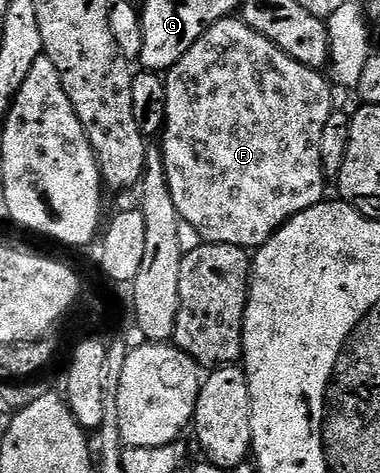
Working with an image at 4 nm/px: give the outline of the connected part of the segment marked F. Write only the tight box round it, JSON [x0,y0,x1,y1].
[159,16,335,251]

